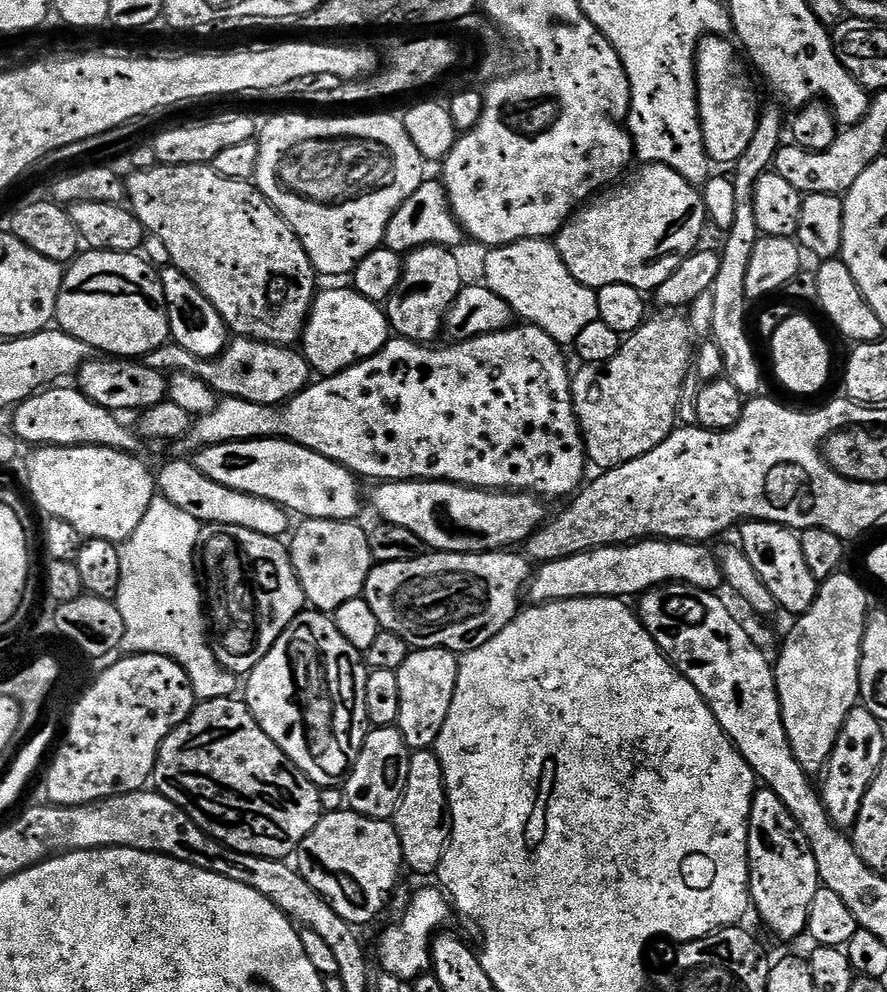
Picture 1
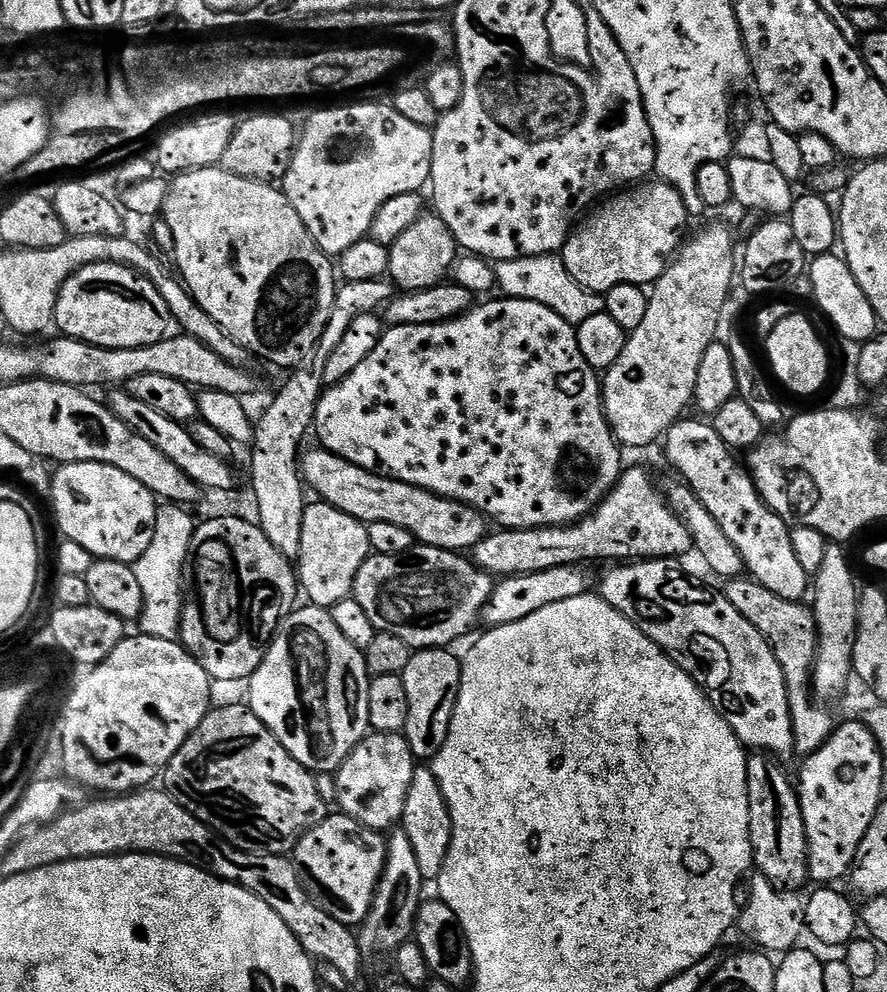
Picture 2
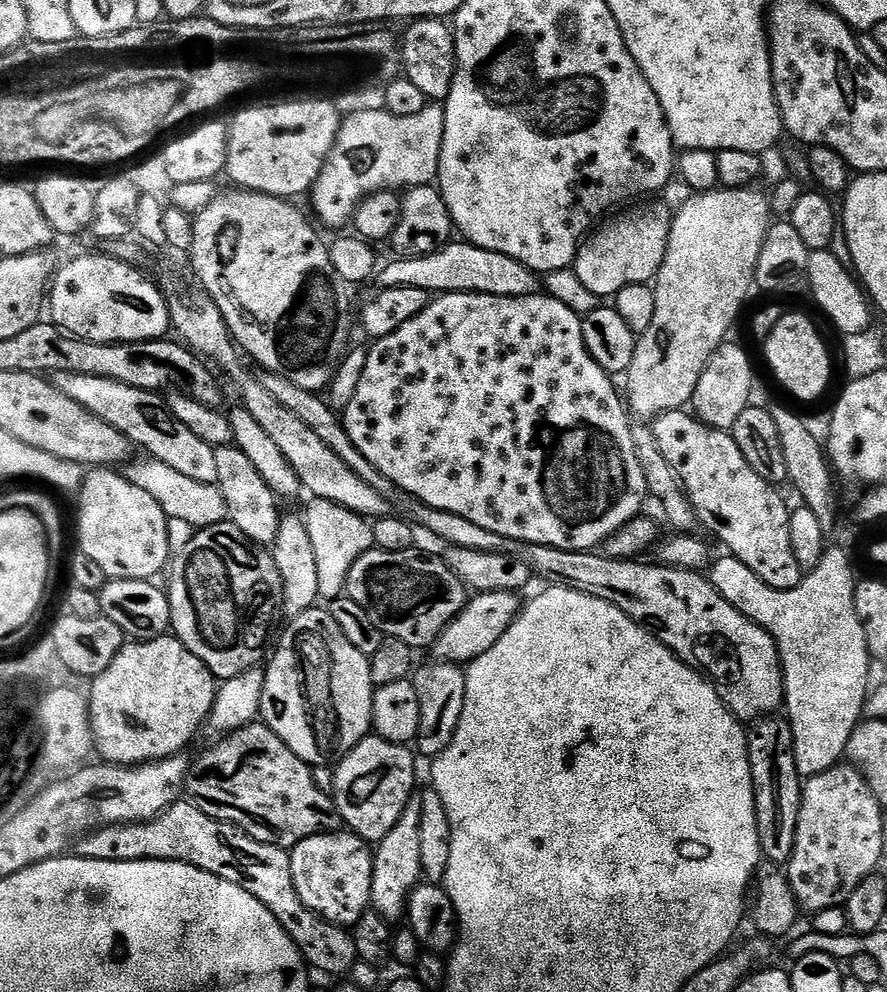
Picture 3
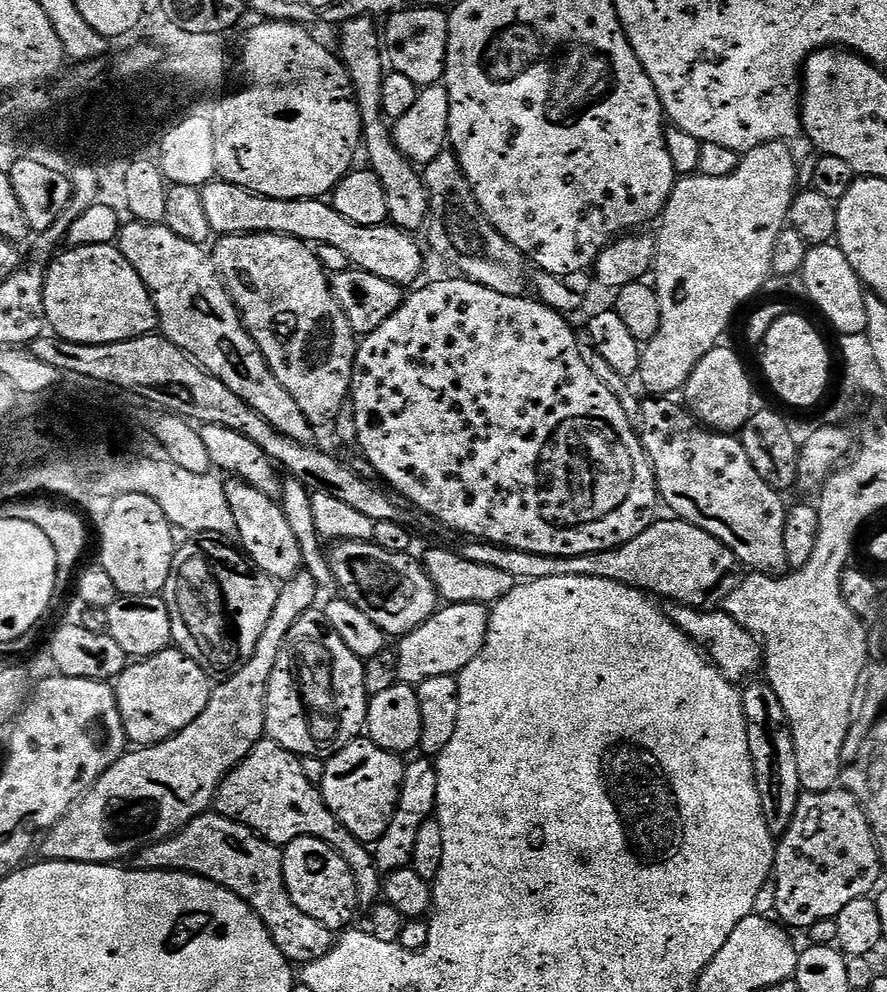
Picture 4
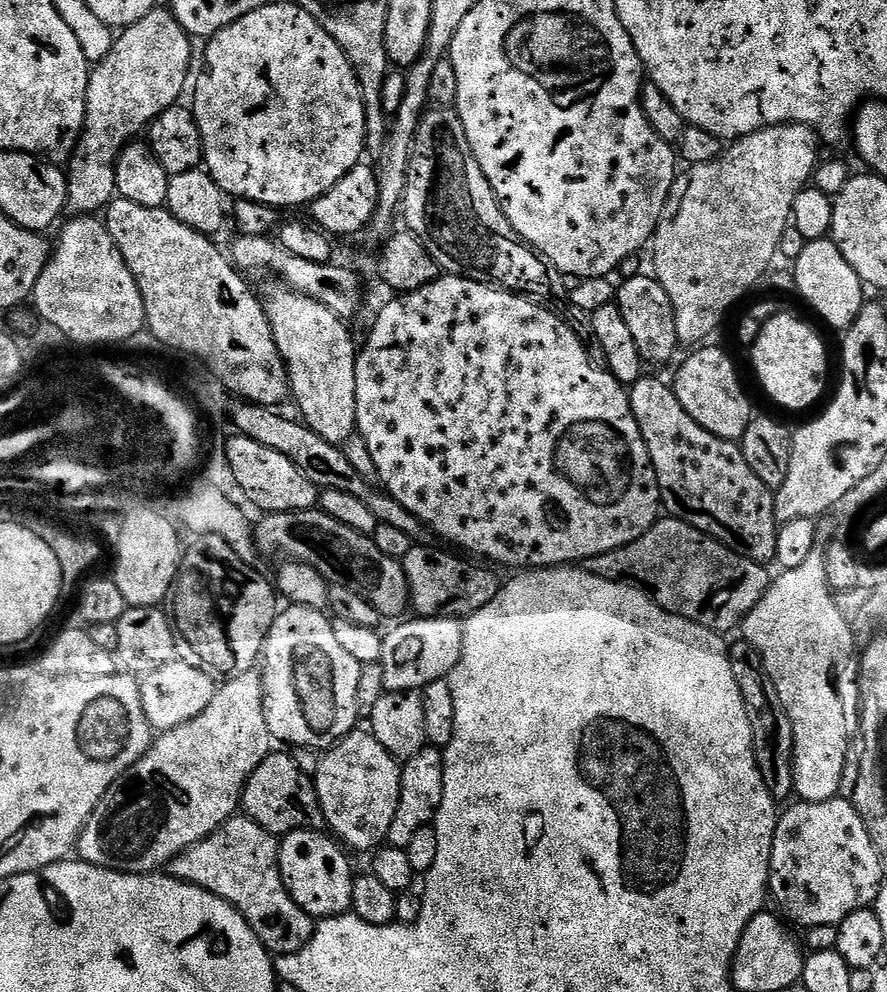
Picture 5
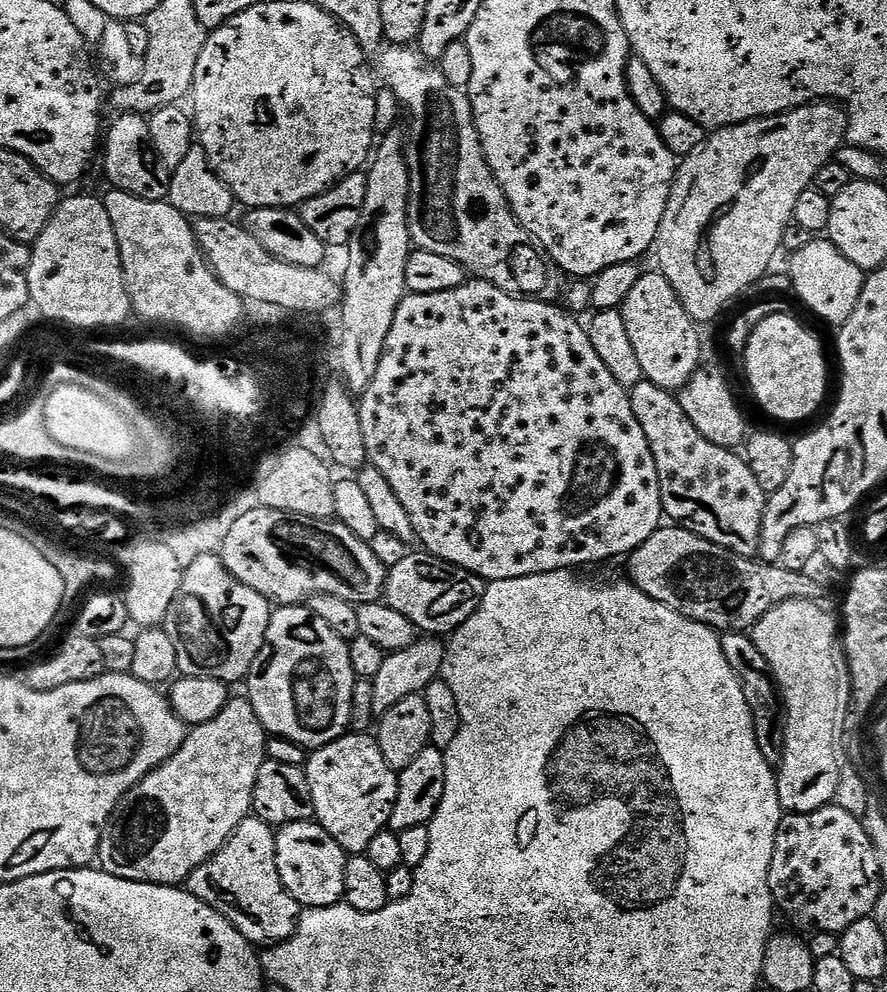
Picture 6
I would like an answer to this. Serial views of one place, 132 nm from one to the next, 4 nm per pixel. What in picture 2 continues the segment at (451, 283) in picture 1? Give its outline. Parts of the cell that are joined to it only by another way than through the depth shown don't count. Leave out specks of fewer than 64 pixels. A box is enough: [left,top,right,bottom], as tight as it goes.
[388,214,458,293]

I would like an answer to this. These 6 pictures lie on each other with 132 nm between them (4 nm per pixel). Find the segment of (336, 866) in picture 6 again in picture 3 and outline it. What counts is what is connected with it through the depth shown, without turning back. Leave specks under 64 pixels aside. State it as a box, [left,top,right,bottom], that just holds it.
[290,830,373,929]

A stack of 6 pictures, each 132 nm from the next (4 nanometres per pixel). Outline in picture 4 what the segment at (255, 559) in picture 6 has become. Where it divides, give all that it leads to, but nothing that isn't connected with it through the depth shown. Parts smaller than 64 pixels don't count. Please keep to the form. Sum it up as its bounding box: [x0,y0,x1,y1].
[328,540,441,638]

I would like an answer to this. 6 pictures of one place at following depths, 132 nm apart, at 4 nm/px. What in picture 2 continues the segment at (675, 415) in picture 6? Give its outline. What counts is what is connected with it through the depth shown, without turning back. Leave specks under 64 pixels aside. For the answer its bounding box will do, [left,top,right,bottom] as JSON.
[662,419,810,601]

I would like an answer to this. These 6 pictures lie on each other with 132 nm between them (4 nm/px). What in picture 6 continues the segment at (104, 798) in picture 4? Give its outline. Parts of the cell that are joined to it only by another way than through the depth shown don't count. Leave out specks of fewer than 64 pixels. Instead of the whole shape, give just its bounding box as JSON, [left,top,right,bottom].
[98,698,266,886]

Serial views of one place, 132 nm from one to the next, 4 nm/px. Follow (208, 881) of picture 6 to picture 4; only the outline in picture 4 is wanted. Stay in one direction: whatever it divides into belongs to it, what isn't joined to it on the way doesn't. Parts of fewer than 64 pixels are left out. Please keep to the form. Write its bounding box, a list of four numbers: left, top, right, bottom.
[134,814,334,966]

